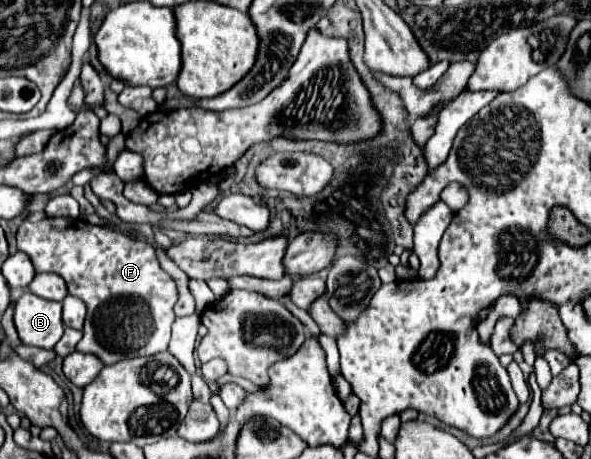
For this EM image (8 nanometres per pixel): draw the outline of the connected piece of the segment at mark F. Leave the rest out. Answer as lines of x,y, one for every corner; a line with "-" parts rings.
44,218
38,224
26,220
18,228
16,240
18,250
30,256
36,272
54,272
62,276
68,284
68,292
86,304
88,318
84,322
84,338
76,346
78,352
90,352
104,364
116,364
122,358
150,356
168,348
170,326
176,318
174,304
178,302
178,288
172,276
160,268
152,244
126,240
120,232
92,226
80,218

